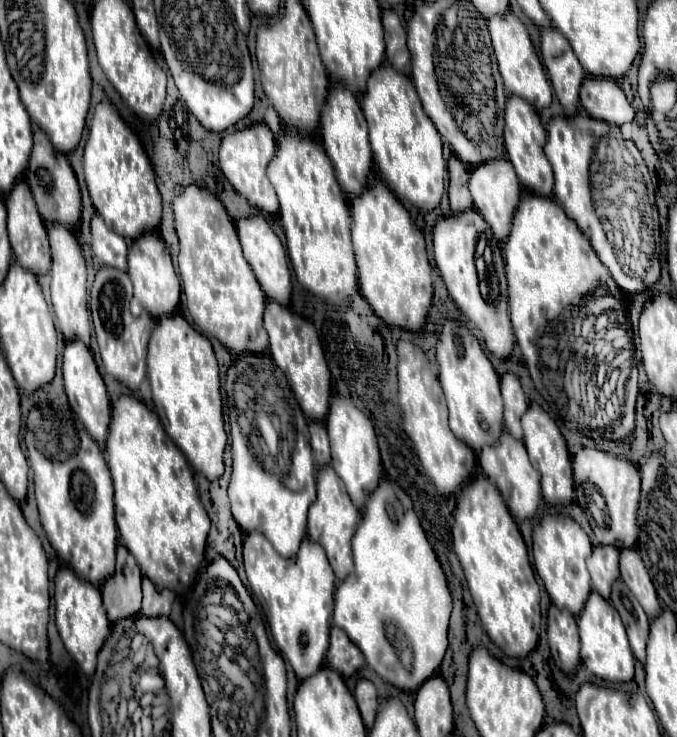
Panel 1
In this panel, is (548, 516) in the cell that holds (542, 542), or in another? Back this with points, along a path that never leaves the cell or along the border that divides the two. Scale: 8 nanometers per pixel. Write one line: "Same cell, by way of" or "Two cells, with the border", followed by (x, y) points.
Same cell, by way of (548, 530)

